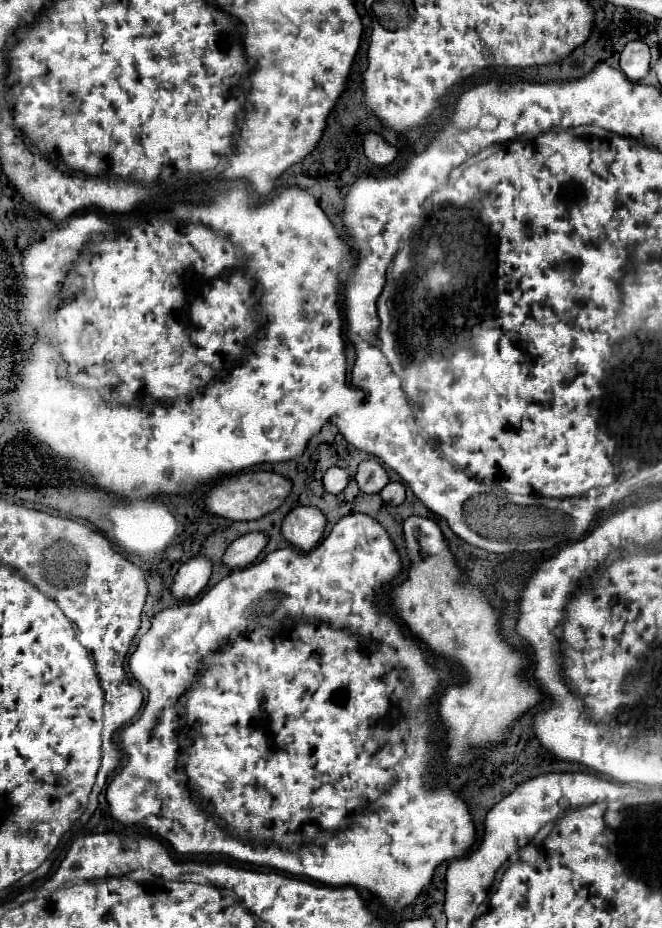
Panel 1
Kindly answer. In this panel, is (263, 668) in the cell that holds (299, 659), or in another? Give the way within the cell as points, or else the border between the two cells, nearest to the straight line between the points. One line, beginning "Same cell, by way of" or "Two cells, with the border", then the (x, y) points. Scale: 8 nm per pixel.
Same cell, by way of (263, 663)

